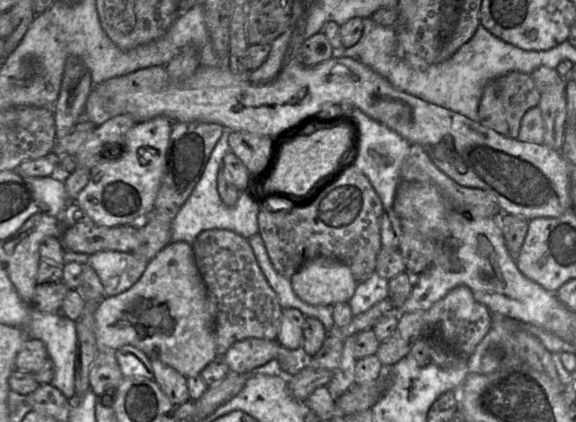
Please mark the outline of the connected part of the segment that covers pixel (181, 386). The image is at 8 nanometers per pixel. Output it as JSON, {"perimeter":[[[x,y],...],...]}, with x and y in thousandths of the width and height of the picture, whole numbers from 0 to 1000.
{"perimeter":[[[259,851],[267,884],[266,900],[276,912],[295,950],[304,962],[311,962],[330,948],[325,893],[274,851]]]}

